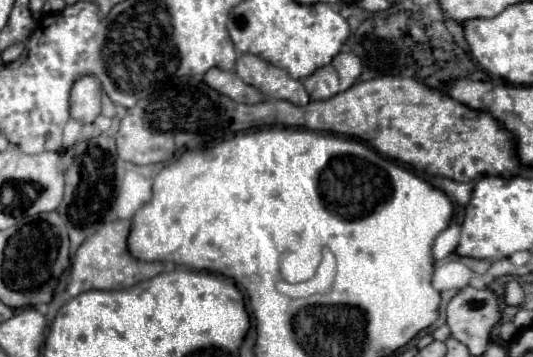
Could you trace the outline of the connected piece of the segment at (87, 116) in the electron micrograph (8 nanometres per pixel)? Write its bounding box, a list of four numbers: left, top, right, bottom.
[70,77,102,123]

